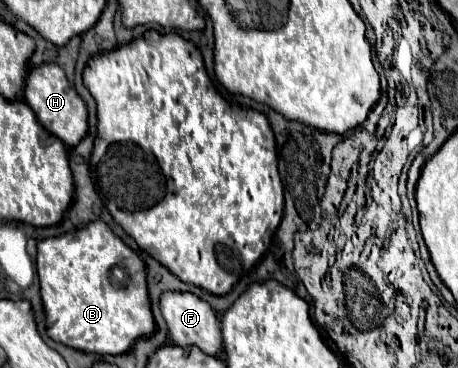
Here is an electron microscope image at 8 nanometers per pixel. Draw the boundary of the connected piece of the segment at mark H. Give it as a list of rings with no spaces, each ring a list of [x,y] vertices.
[[[42,64],[30,70],[26,78],[26,88],[24,88],[24,98],[28,106],[34,110],[38,116],[38,122],[54,136],[58,136],[66,146],[78,144],[86,132],[88,132],[88,108],[86,102],[78,96],[74,86],[68,82],[66,74],[58,64]]]

